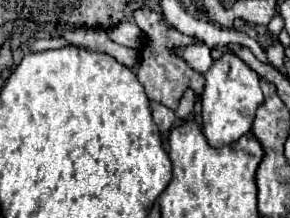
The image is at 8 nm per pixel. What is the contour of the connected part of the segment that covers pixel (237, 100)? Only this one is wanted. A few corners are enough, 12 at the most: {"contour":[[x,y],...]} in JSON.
{"contour":[[234,53],[206,73],[202,133],[220,149],[250,133],[258,75]]}

